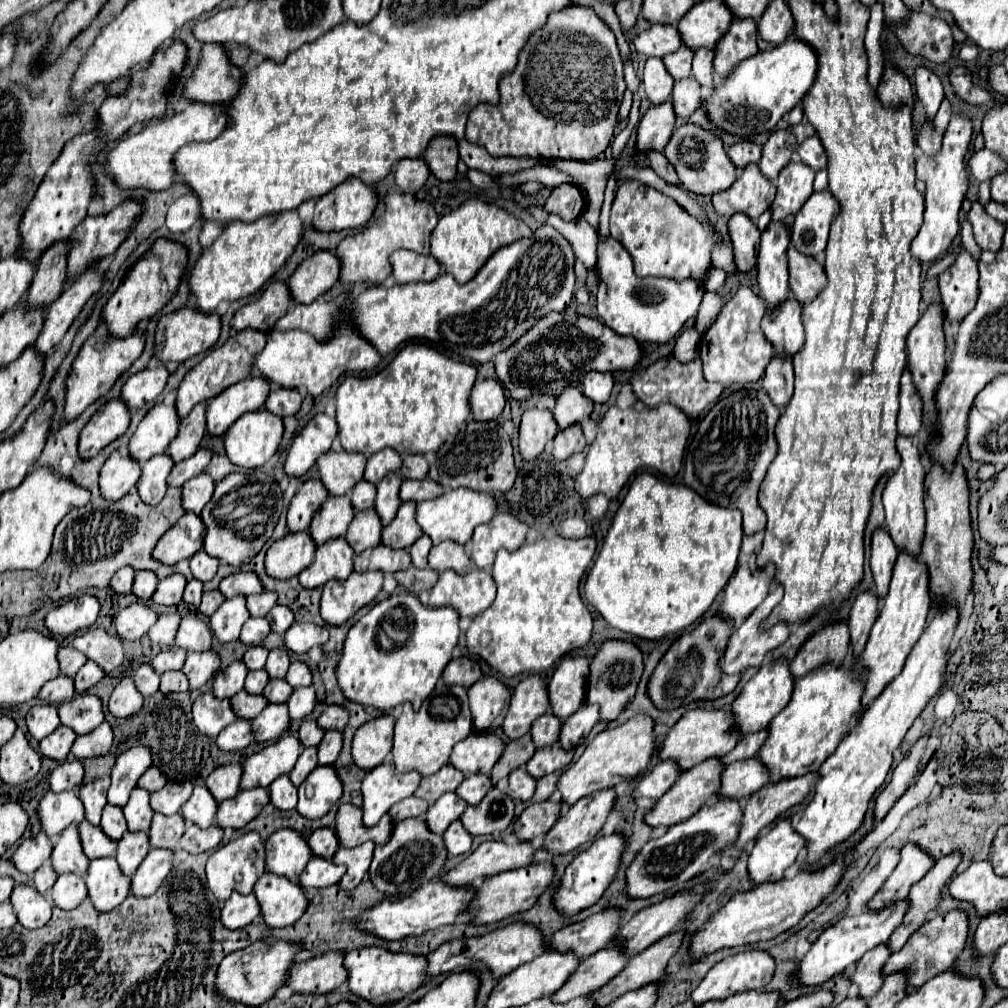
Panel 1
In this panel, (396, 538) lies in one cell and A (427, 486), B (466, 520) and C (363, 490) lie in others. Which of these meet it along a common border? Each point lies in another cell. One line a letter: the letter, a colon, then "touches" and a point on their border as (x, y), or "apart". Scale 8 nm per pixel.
A: touches (410, 500)
B: touches (416, 518)
C: apart

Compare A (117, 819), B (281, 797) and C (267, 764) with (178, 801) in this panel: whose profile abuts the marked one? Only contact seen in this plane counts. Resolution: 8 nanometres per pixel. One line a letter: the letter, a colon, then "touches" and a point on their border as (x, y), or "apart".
A: apart
B: apart
C: apart

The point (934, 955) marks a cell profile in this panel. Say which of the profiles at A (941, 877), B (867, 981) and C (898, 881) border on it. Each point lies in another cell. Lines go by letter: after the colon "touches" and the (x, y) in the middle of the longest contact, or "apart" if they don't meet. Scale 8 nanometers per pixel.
A: touches (908, 938)
B: touches (884, 964)
C: apart

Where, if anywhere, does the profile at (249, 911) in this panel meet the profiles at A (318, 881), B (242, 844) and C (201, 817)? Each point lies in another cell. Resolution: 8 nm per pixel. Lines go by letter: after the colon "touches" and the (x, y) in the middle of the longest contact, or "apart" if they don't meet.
A: apart
B: touches (238, 892)
C: apart

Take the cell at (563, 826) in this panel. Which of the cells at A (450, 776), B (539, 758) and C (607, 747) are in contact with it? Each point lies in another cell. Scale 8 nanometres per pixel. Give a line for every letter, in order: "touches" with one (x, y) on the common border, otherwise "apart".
A: apart
B: apart
C: touches (589, 795)

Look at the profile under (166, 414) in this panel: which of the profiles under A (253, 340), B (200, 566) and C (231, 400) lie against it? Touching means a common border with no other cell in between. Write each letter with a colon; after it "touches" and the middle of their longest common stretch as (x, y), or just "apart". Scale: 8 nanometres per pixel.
A: touches (177, 412)
B: apart
C: apart

